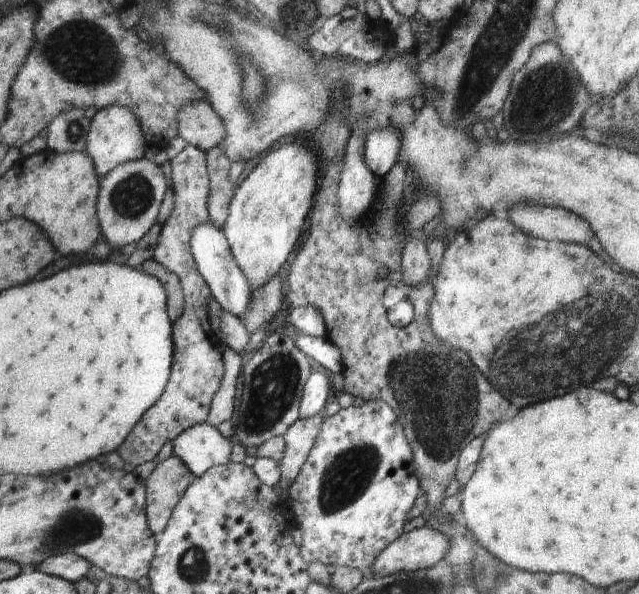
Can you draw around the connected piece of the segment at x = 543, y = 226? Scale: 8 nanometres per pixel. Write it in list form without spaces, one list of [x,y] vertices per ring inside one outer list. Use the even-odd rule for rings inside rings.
[[[517,204],[511,208],[509,216],[513,224],[517,224],[517,228],[521,228],[531,236],[583,244],[591,248],[595,254],[599,254],[605,260],[605,264],[621,270],[617,264],[613,264],[613,260],[609,260],[609,256],[601,248],[595,232],[591,230],[587,221],[575,216],[573,212],[567,212],[563,208],[539,206],[539,204]]]

